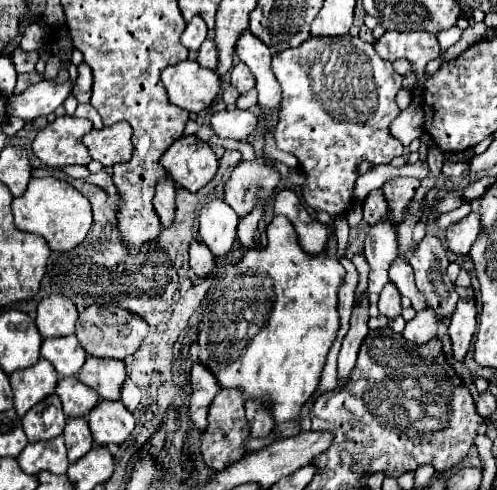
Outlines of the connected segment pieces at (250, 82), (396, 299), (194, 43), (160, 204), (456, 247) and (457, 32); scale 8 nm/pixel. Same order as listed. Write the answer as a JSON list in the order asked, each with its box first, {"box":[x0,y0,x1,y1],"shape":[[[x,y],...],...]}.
[{"box":[230,63,254,93],"shape":[[[238,63],[232,73],[230,73],[230,81],[238,87],[240,93],[246,93],[248,89],[254,87],[254,75],[248,71],[248,67],[244,63]]]},{"box":[378,283,402,321],"shape":[[[388,283],[388,285],[382,289],[380,301],[378,301],[378,309],[380,309],[380,315],[384,315],[388,321],[394,321],[394,319],[402,313],[400,293],[396,291],[396,287],[392,287],[392,283]]]},{"box":[182,17,206,51],"shape":[[[194,17],[188,25],[186,25],[186,31],[182,33],[182,45],[190,51],[198,51],[202,41],[206,39],[206,23],[200,19],[200,17]]]},{"box":[154,177,176,227],"shape":[[[170,177],[162,179],[156,185],[154,207],[156,207],[156,213],[158,213],[164,227],[170,227],[174,221],[174,195],[176,195],[176,185]]]},{"box":[446,213,480,255],"shape":[[[468,213],[458,223],[446,229],[446,247],[456,255],[468,255],[470,245],[476,241],[480,233],[480,217],[476,213]]]},{"box":[438,27,462,49],"shape":[[[452,27],[452,29],[444,29],[444,31],[440,31],[440,33],[438,33],[440,47],[442,47],[442,49],[448,49],[450,45],[454,45],[454,43],[460,39],[460,35],[462,35],[462,29],[458,29],[458,27]]]}]

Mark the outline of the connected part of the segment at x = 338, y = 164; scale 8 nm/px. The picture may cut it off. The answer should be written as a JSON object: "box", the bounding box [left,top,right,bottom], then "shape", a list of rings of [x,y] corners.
{"box":[272,35,404,217],"shape":[[[350,35],[336,39],[308,39],[296,49],[276,53],[272,57],[272,69],[282,85],[284,99],[280,127],[276,127],[276,143],[282,151],[290,151],[298,159],[298,167],[306,175],[302,199],[306,205],[326,211],[332,217],[348,213],[354,199],[358,165],[362,161],[372,165],[390,163],[394,157],[404,153],[404,147],[388,133],[390,121],[400,113],[394,97],[402,87],[402,75],[398,75],[392,69],[392,63],[384,61],[370,43],[364,43],[360,37],[354,37],[352,43]]]}

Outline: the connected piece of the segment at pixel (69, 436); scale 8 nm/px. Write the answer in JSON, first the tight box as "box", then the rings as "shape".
{"box":[64,419,92,463],"shape":[[[68,419],[64,427],[64,439],[68,447],[68,461],[74,463],[92,449],[92,433],[86,419]]]}

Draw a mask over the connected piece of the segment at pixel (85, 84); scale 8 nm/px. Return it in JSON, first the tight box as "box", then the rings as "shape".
{"box":[72,63,92,103],"shape":[[[82,63],[82,65],[78,65],[78,77],[76,77],[76,83],[72,89],[78,103],[90,101],[90,87],[92,87],[92,73],[90,73],[90,67],[86,63]]]}

